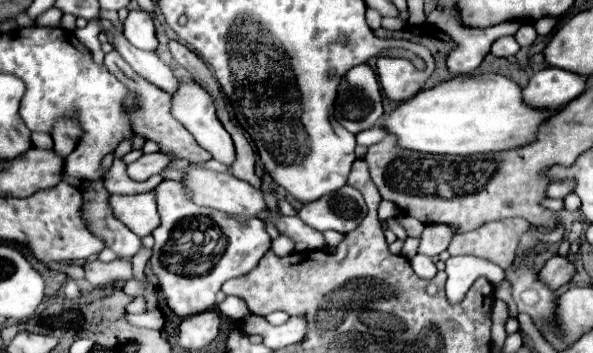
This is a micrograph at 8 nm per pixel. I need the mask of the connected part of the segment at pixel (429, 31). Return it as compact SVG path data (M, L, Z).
M434 24L406 26L404 30L398 30L398 32L378 30L378 36L382 36L382 38L406 38L406 40L412 40L412 42L418 42L418 44L426 46L436 58L436 70L432 74L432 80L434 82L442 82L442 80L450 80L452 78L448 68L446 68L446 58L454 50L454 42L450 40L448 34L444 34Z

